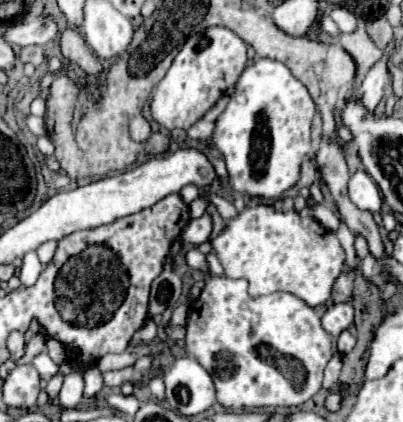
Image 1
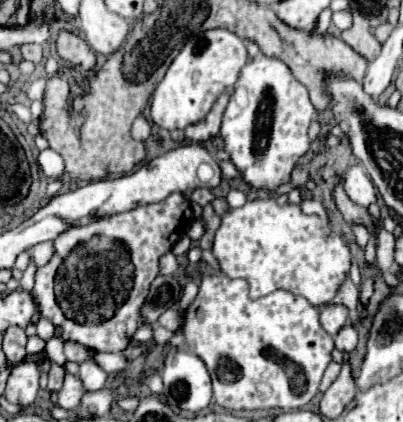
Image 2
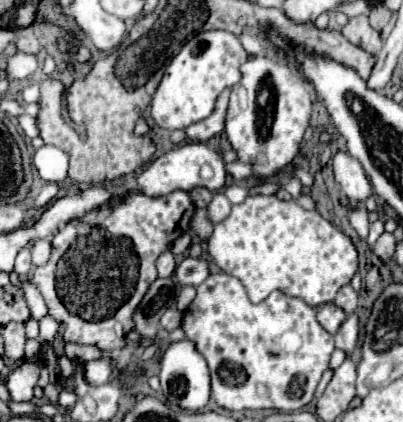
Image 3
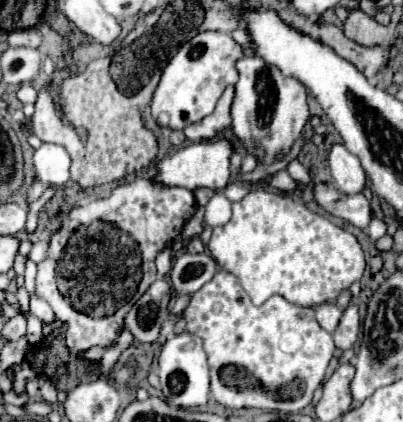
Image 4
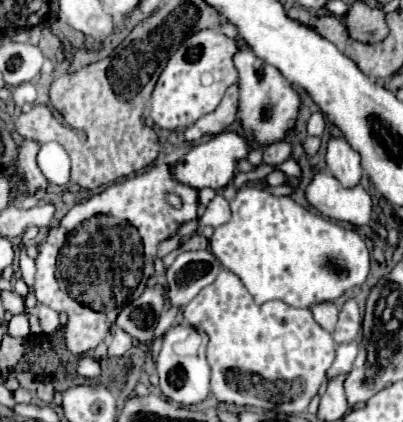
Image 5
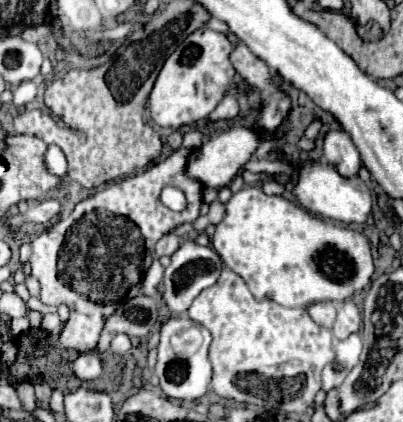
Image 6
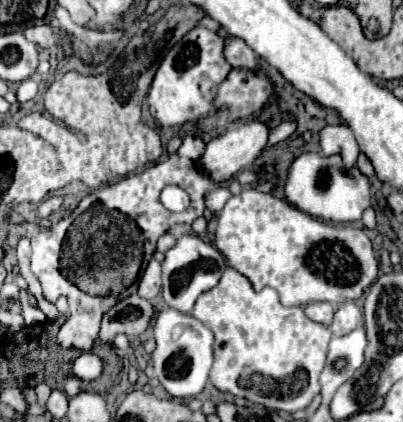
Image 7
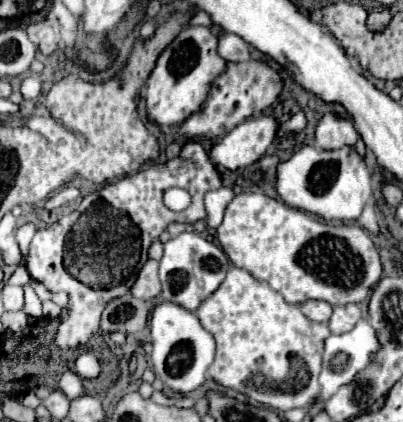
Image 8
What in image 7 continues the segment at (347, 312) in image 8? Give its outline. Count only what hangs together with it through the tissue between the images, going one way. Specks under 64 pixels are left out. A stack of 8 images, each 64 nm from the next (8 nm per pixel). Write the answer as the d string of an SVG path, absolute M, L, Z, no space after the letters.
M344 302L336 308L330 330L334 336L344 336L354 328L358 328L360 324L362 324L362 308L358 308L356 302Z

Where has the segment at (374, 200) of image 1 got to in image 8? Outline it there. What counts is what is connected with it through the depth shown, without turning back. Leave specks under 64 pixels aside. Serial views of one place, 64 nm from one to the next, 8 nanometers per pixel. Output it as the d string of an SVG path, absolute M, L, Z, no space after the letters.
M328 112L320 118L316 126L316 146L324 150L334 150L340 146L356 144L356 128L348 118L338 116L336 112Z

